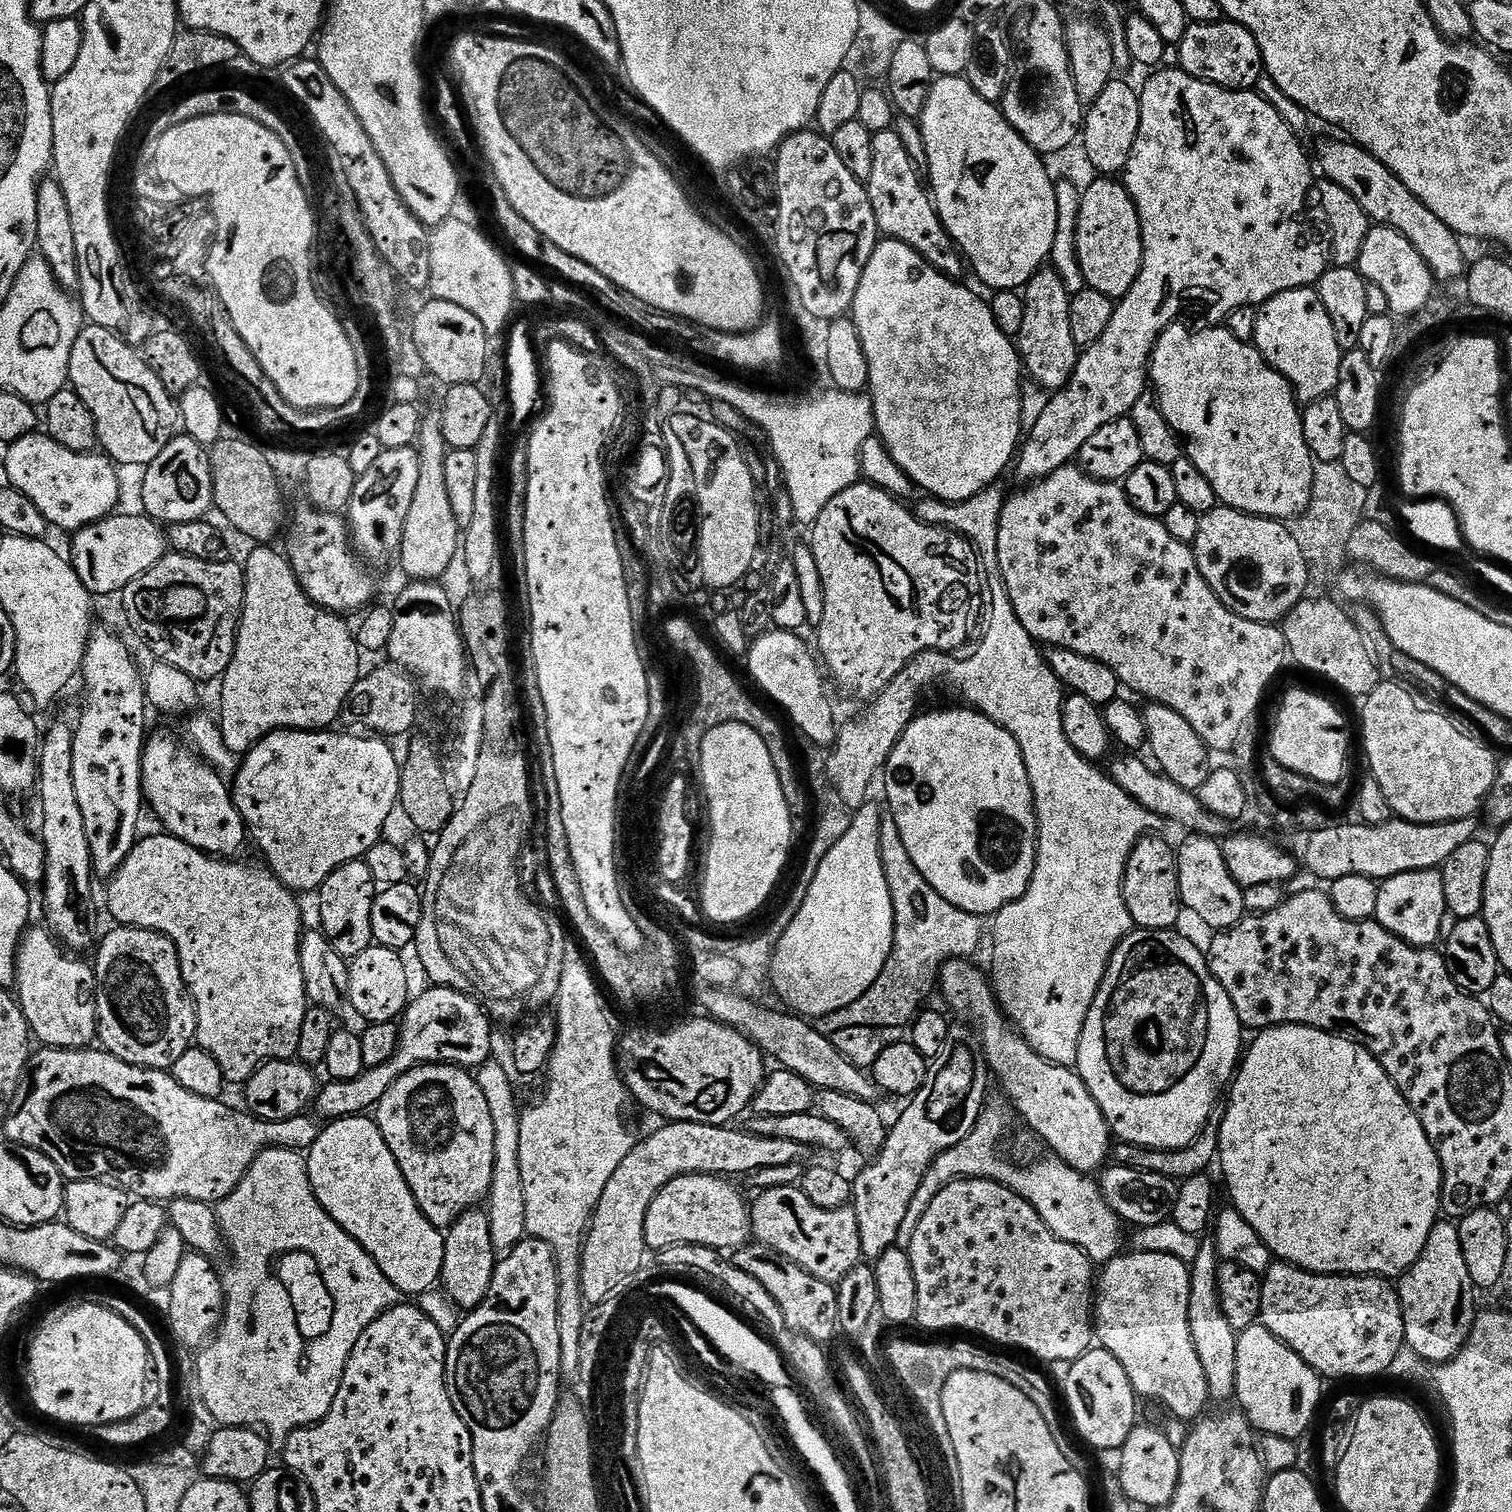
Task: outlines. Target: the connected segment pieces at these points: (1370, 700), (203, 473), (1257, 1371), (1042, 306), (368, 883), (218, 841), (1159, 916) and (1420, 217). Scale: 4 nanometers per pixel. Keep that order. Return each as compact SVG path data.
M1381 682L1377 684L1369 696L1363 701L1364 704L1364 752L1368 755L1368 764L1372 767L1372 780L1378 786L1382 786L1382 794L1386 794L1388 805L1393 813L1401 820L1409 820L1412 824L1445 824L1451 820L1461 820L1467 816L1476 816L1485 807L1490 790L1496 781L1498 771L1498 756L1495 756L1486 745L1480 740L1475 740L1472 736L1467 736L1454 721L1448 716L1443 716L1440 712L1435 712L1432 708L1423 708L1416 701L1415 691L1407 692L1403 688L1405 685L1400 682Z
M177 434L154 458L152 464L143 469L144 485L140 496L144 499L143 511L157 522L171 526L204 520L207 512L213 511L211 455L205 445L192 440L187 434Z
M1259 1322L1237 1335L1238 1370L1236 1371L1236 1394L1239 1411L1252 1423L1253 1429L1264 1436L1277 1436L1299 1441L1299 1436L1312 1424L1320 1408L1320 1395L1325 1381L1306 1361L1298 1358L1290 1346Z
M1045 266L1030 278L1030 282L1022 289L1026 318L1022 318L1022 330L1018 337L1018 351L1020 362L1025 373L1032 375L1033 385L1039 385L1045 390L1059 390L1064 388L1076 372L1076 363L1080 361L1081 349L1076 347L1074 333L1070 331L1070 302L1073 293L1066 290L1066 282L1056 273L1055 268Z
M364 860L343 864L318 890L320 896L320 924L324 937L338 950L338 954L351 958L373 947L370 910L374 910L374 898L378 885L372 879L370 866Z
M156 732L147 737L142 758L142 782L144 783L144 799L147 807L152 807L154 815L167 835L178 838L200 852L207 852L217 858L236 858L244 848L246 829L242 814L234 806L232 793L225 777L213 770L187 743L179 744L172 732Z
M1146 834L1138 841L1130 858L1127 860L1127 872L1124 875L1123 897L1130 910L1133 923L1139 928L1173 929L1182 913L1180 887L1175 847L1173 848L1162 836Z
M1347 138L1339 139L1324 140L1316 148L1315 159L1318 161L1319 171L1320 168L1324 171L1323 179L1342 186L1342 190L1350 190L1358 206L1366 210L1373 225L1400 231L1410 242L1410 246L1414 246L1414 250L1422 254L1437 282L1456 280L1459 276L1461 279L1466 272L1464 248L1460 245L1463 244L1461 237L1457 236L1454 230L1450 230L1450 226L1446 226L1446 222L1442 222L1438 214L1426 210L1426 206L1422 206L1422 202L1414 198L1414 194L1410 194L1406 186L1402 186L1400 179L1386 165L1378 162L1378 158L1374 158L1374 154L1370 154L1358 144L1353 144Z

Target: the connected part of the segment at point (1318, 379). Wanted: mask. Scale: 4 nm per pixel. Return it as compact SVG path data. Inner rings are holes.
M1315 287L1286 290L1270 298L1265 304L1259 305L1256 317L1258 326L1254 346L1264 355L1264 360L1271 368L1281 372L1292 383L1292 390L1301 405L1335 393L1342 353L1338 346L1338 338L1334 338L1330 314L1326 314L1326 306L1322 306L1322 298L1316 293Z

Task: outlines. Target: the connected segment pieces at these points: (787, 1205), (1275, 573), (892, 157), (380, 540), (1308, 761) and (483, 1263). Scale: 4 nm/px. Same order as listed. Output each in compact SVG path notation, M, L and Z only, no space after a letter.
M799 1186L790 1188L765 1188L759 1193L760 1196L750 1204L750 1219L752 1222L752 1236L755 1243L764 1244L770 1250L774 1250L778 1254L782 1254L786 1258L790 1258L790 1262L794 1262L798 1266L802 1266L802 1270L806 1270L806 1274L814 1274L814 1278L818 1278L822 1282L833 1286L839 1285L842 1278L846 1278L846 1274L850 1274L850 1270L854 1270L854 1266L861 1263L860 1239L858 1238L858 1218L853 1214L851 1207L839 1208L838 1210L822 1210L822 1206L814 1206L814 1202L810 1202L810 1198L806 1198L806 1194L802 1194Z
M1218 506L1201 515L1194 551L1198 570L1202 570L1202 578L1206 578L1216 597L1231 612L1250 622L1279 625L1290 610L1305 599L1310 569L1287 523L1269 520L1266 516L1248 516L1233 508Z
M895 130L875 133L874 159L866 187L877 229L887 239L910 246L915 252L922 254L922 258L926 258L930 266L934 266L950 279L960 280L963 277L964 268L966 272L966 257L945 230L929 189L921 173L917 172L914 162L910 162L906 145Z
M415 447L385 448L382 454L378 454L374 466L356 478L354 494L346 509L346 523L357 556L372 561L395 557L399 553L406 514L410 511L410 502L414 502L414 490L418 490L418 453Z
M1296 688L1284 696L1272 728L1270 755L1286 770L1294 770L1319 784L1338 784L1348 768L1348 724L1324 696Z
M479 1207L471 1208L453 1222L444 1238L444 1261L440 1275L444 1295L456 1305L457 1309L477 1308L490 1290L490 1278L496 1269L497 1259L498 1254L490 1242L490 1222L487 1211Z

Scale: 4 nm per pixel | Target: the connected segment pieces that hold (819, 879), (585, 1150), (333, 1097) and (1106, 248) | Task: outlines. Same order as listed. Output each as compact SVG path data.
M871 806L855 809L850 828L822 858L805 901L776 942L771 964L771 991L774 994L776 991L785 1009L805 1018L829 1016L858 1002L858 998L878 982L878 974L882 974L882 966L886 966L886 958L890 958L894 942L894 906L882 866L880 821L880 813Z
M569 951L565 955L562 982L554 1001L555 1008L557 1007L556 1016L554 1015L556 1045L546 1069L548 1089L533 1108L525 1107L521 1111L518 1134L518 1166L522 1166L522 1194L526 1194L526 1233L533 1240L546 1242L556 1259L560 1287L560 1372L566 1378L574 1378L580 1365L581 1330L586 1311L580 1281L580 1253L584 1251L584 1238L592 1223L594 1210L602 1198L602 1190L606 1190L606 1182L610 1182L614 1170L622 1166L622 1158L626 1158L626 1154L630 1154L630 1150L638 1143L637 1137L632 1137L632 1132L624 1121L626 1089L616 1062L618 1032L612 1029L612 1020L604 1013L604 1000L600 997L602 988L597 977L590 971L585 957L577 952Z
M428 986L417 1000L415 997L405 1008L398 1027L400 1041L390 1062L382 1062L373 1068L365 1067L364 1073L356 1080L332 1080L328 1085L325 1083L315 1096L314 1112L317 1117L331 1122L347 1116L365 1115L375 1109L386 1090L390 1090L398 1078L422 1064L454 1064L458 1068L475 1070L481 1064L488 1063L493 1055L493 1021L481 1008L479 1000L453 988Z
M1096 178L1092 185L1083 189L1078 210L1078 230L1076 231L1076 249L1078 262L1082 266L1084 283L1089 288L1098 290L1098 294L1106 294L1114 302L1126 295L1130 286L1134 286L1134 278L1138 278L1138 270L1142 266L1142 230L1138 210L1130 198L1128 189L1116 178Z

